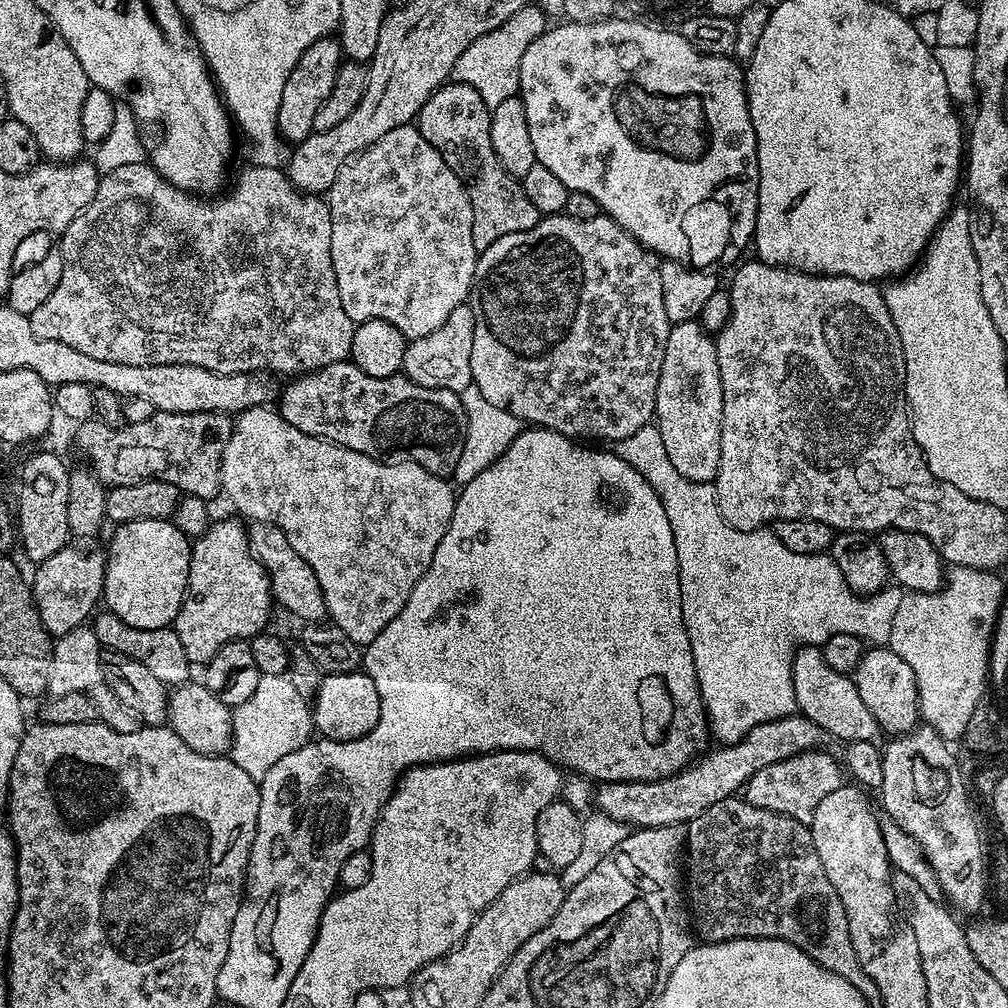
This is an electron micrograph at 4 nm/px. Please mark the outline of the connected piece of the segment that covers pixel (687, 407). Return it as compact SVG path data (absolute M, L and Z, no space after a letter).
M696 320L672 324L666 338L666 354L662 358L660 374L656 377L656 414L654 423L662 434L663 445L670 461L679 473L696 483L713 483L717 476L722 454L722 378L718 370L718 354L715 339L703 323Z

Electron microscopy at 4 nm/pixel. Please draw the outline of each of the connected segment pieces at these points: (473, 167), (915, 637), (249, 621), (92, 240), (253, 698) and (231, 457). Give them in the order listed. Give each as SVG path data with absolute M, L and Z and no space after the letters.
M445 82L422 106L418 117L418 127L422 138L430 142L443 154L444 160L454 170L459 180L466 182L468 197L472 203L472 233L477 253L482 253L498 238L506 238L506 234L518 234L522 230L530 230L541 220L542 213L536 209L534 202L526 198L523 183L517 177L511 176L498 162L498 154L494 154L494 142L490 142L490 122L492 113L482 102L482 94L474 90L474 86L466 86L455 82Z
M949 567L942 588L936 592L905 591L894 614L887 647L914 672L923 723L935 728L946 742L963 737L966 726L970 726L970 718L974 718L974 710L985 699L984 687L987 689L990 684L988 655L992 649L992 632L996 629L1000 603L1006 599L1004 584L996 576L999 575L995 571L984 572L981 568Z
M236 520L209 523L192 544L188 591L174 621L182 650L186 650L192 666L207 664L228 640L251 641L252 637L261 635L274 609L268 574L250 550L247 527Z
M145 162L135 164L134 166L118 166L118 170L101 175L100 185L96 191L96 197L92 199L83 210L76 213L75 218L68 223L68 227L64 229L59 237L58 251L62 254L62 278L58 282L58 286L54 290L54 294L50 294L50 298L46 298L46 302L42 302L42 306L38 306L38 310L34 310L31 314L32 329L34 334L39 336L49 336L52 340L61 340L70 346L74 346L78 350L88 352L90 358L102 358L102 362L122 362L130 366L150 366L151 364L197 364L198 366L217 372L218 374L238 374L246 372L249 374L264 374L268 372L292 372L288 374L303 374L305 372L315 372L318 368L325 368L339 360L349 359L352 355L352 339L356 333L356 325L352 323L350 314L346 314L346 310L342 310L342 298L338 298L338 286L336 285L336 275L334 274L334 262L330 258L330 226L332 219L330 218L330 210L328 209L327 199L321 198L316 194L305 194L292 184L288 179L287 171L283 167L279 168L261 168L259 166L247 166L236 176L236 185L232 189L227 189L228 196L225 194L216 194L211 198L201 198L199 195L184 192L178 186L174 186L166 178L162 178L157 174L155 168L151 164Z
M266 674L261 676L258 686L254 689L254 694L246 698L246 702L239 704L237 708L232 709L232 747L230 749L230 759L238 766L246 770L246 774L263 778L270 774L270 766L276 765L286 754L294 754L299 748L309 743L314 736L314 725L312 722L312 709L309 701L294 690L294 682L290 682L287 674L279 676L278 674Z
M268 406L248 408L235 417L222 454L223 495L232 499L241 517L273 524L286 534L288 545L314 570L331 623L341 628L346 638L355 644L367 646L386 630L398 610L406 606L410 590L414 590L422 574L426 574L434 550L438 550L438 542L442 542L442 534L446 534L450 526L457 493L445 477L427 472L412 460L400 458L397 464L383 464L385 461L375 456L302 434L302 430L290 426L279 411L270 409Z

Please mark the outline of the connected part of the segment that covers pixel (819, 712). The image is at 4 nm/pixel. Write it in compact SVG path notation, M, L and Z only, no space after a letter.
M805 644L796 650L792 659L792 677L794 678L794 696L796 707L806 717L824 728L829 737L837 736L843 742L861 740L877 743L882 736L880 724L866 710L866 702L862 702L862 694L858 694L855 679L847 672L839 672L826 666L823 647Z

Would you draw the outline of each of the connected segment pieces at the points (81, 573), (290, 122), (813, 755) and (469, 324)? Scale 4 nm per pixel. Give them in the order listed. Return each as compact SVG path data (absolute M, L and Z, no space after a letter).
M65 546L58 554L50 554L50 558L35 565L36 573L30 576L38 618L42 618L42 626L53 638L81 627L93 615L95 604L101 603L104 594L105 553L96 548L72 547Z
M325 38L313 42L302 54L294 70L290 70L290 78L286 78L286 86L282 86L282 102L278 102L278 118L276 119L279 135L285 141L305 140L314 130L314 114L318 114L318 106L322 106L322 102L330 98L330 90L334 90L341 60L339 39Z
M828 750L799 752L797 756L774 762L753 774L746 785L746 799L759 808L808 822L811 821L818 802L842 787L840 772L842 776L841 761L837 757L835 760Z
M467 303L459 304L438 330L411 341L404 350L403 375L427 388L463 394L472 382L470 350L474 350L474 314Z

